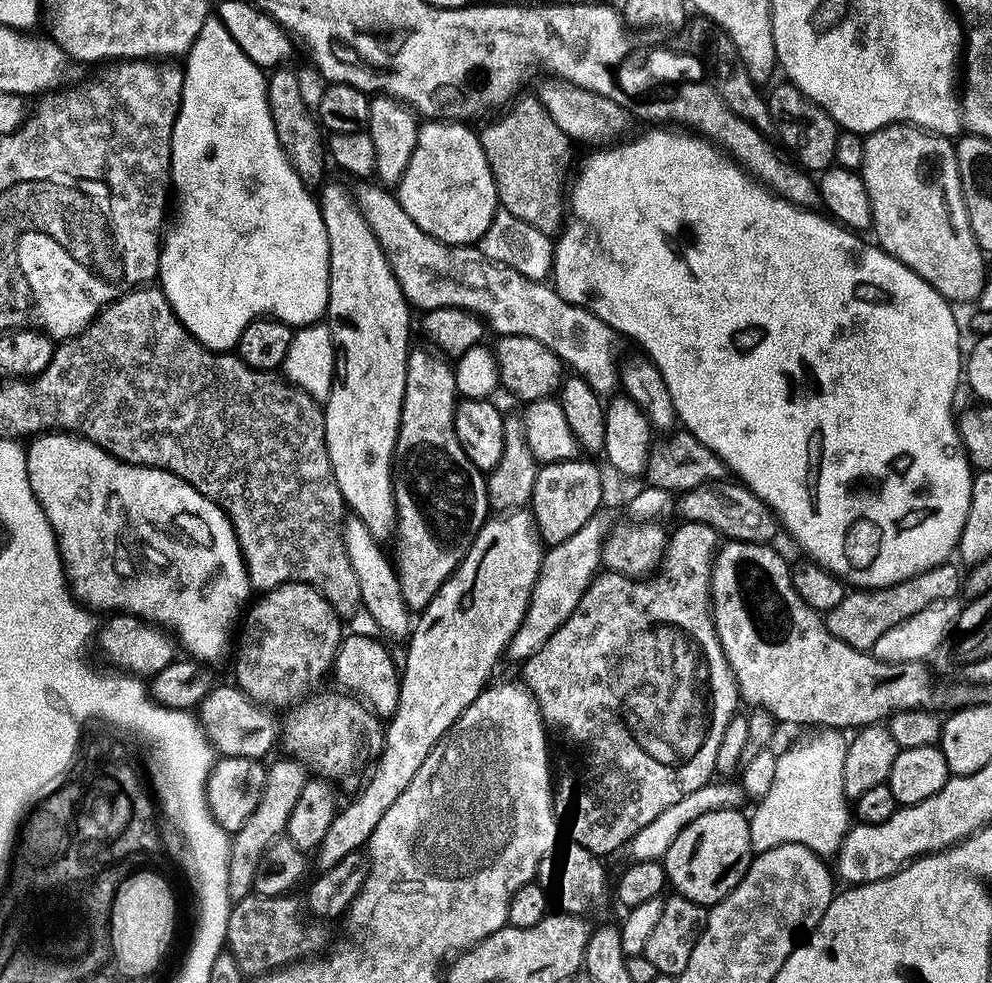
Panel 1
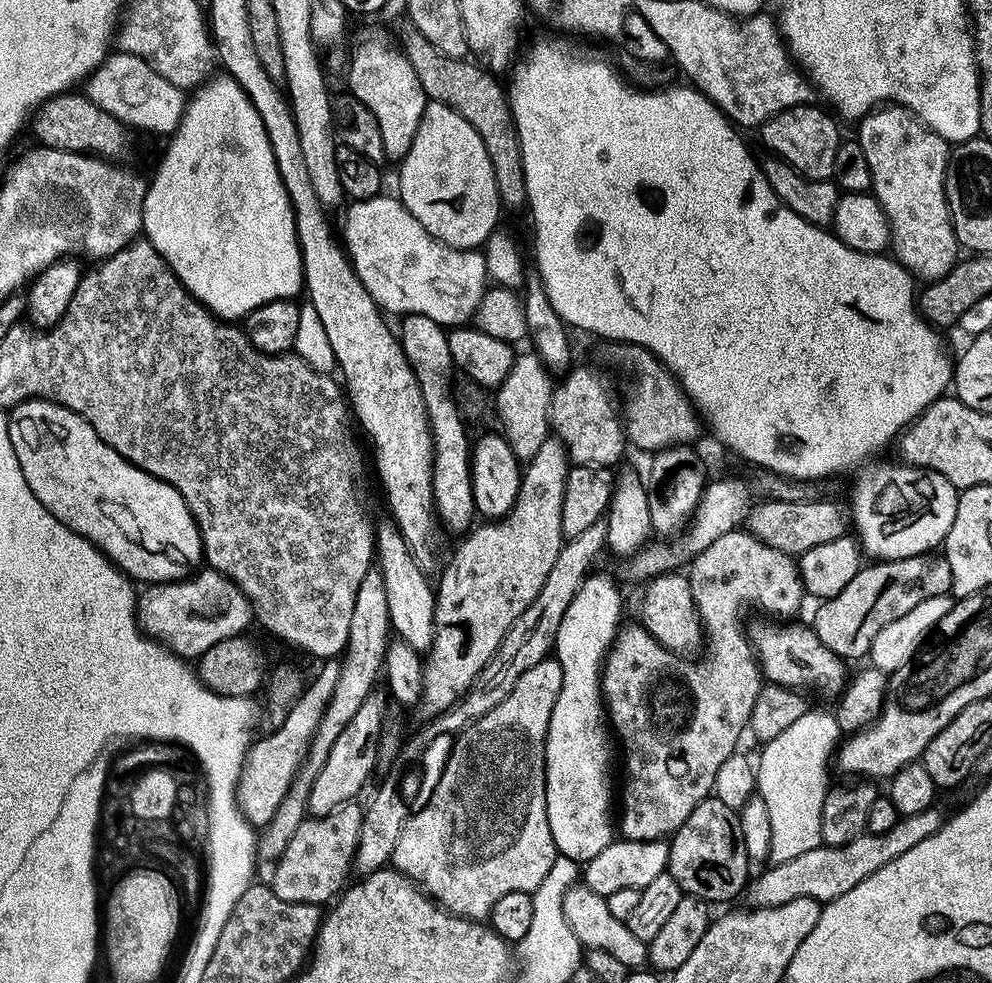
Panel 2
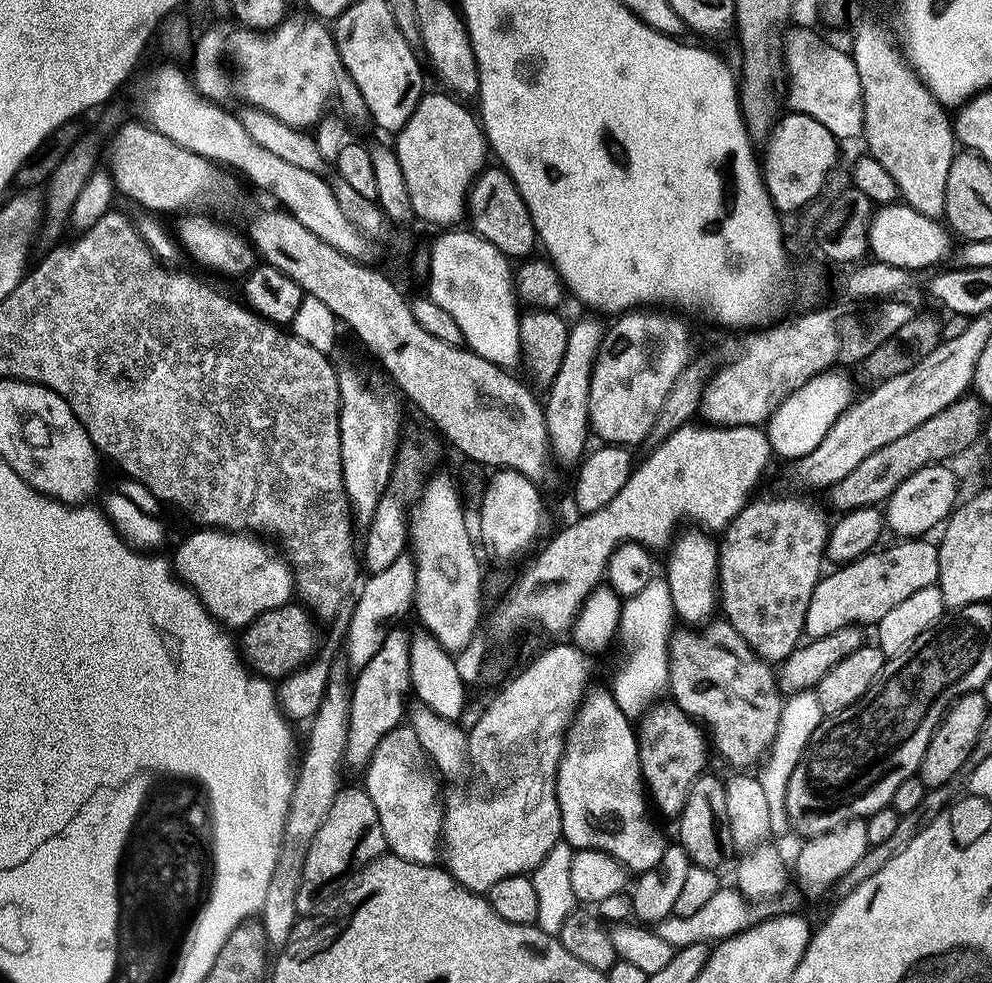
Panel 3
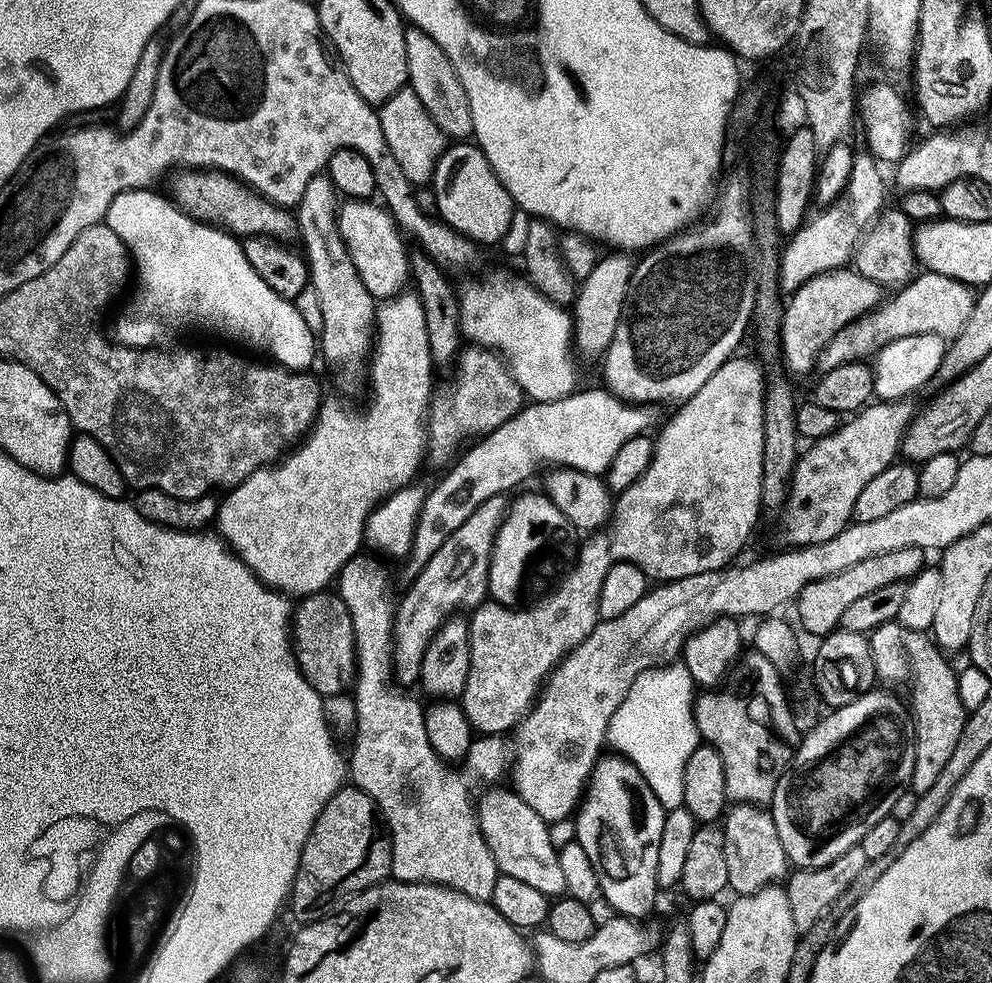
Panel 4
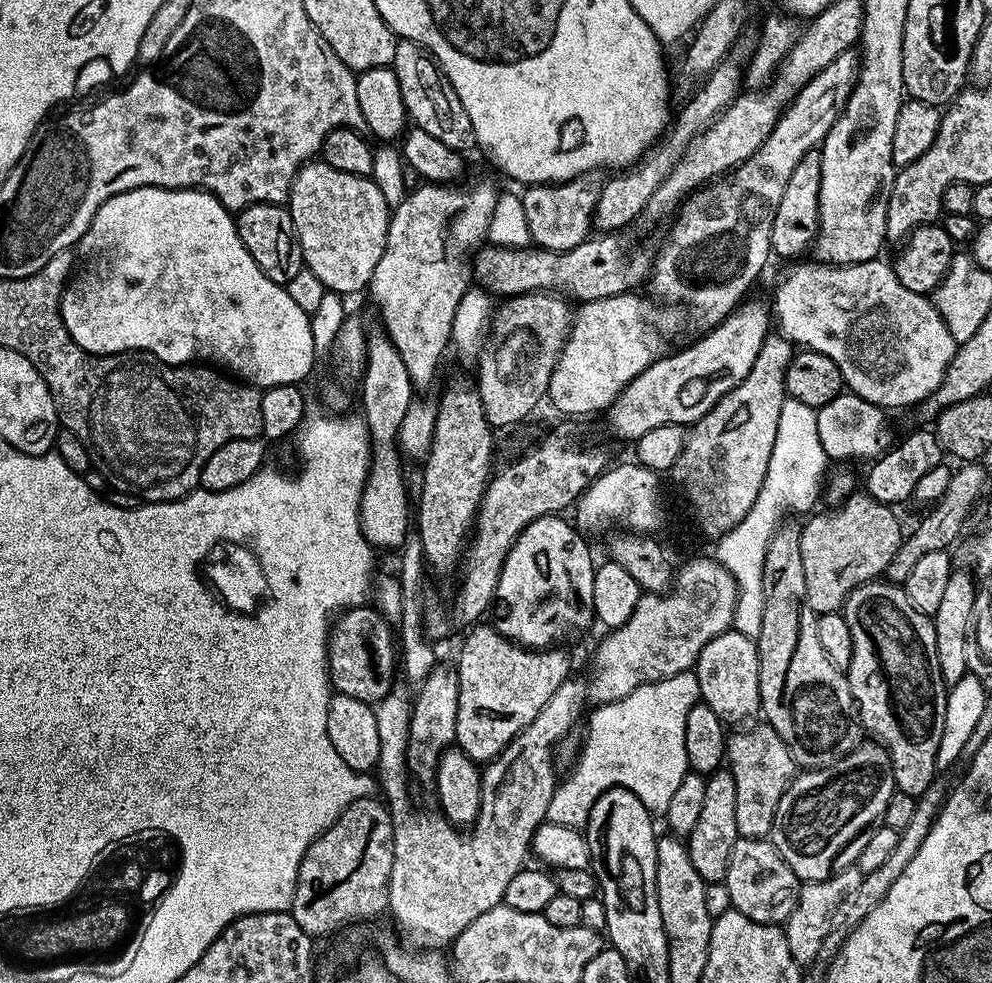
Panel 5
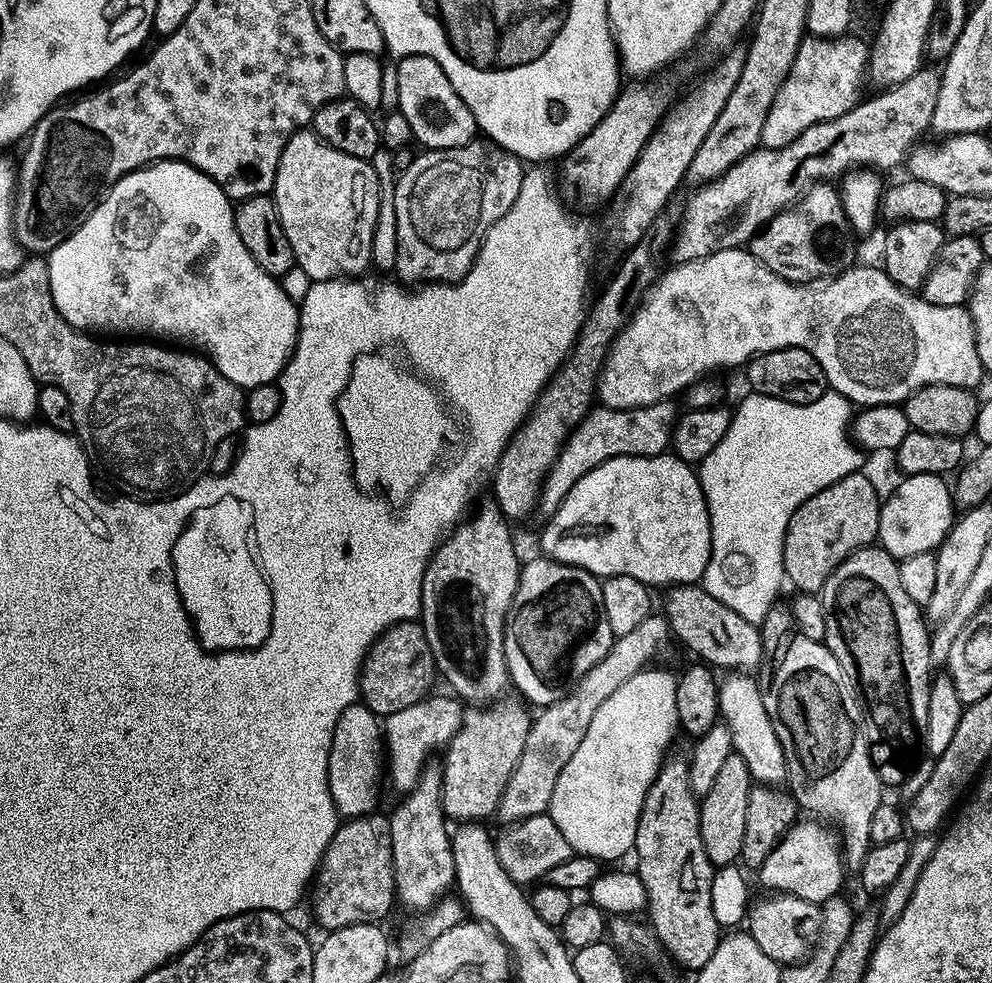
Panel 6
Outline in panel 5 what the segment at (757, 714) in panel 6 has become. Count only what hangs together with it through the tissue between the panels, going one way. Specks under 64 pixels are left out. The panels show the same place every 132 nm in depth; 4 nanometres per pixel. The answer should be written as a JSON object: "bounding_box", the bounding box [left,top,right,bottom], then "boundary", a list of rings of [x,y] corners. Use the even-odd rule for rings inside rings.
{"bounding_box":[695,630,759,722],"boundary":[[[735,630],[718,634],[713,640],[706,642],[699,658],[696,659],[695,672],[696,684],[700,687],[699,699],[706,706],[710,706],[710,710],[714,710],[714,714],[718,714],[721,720],[725,722],[740,720],[743,716],[748,716],[752,711],[756,712],[759,709],[759,654],[755,639],[745,638],[744,635]]]}

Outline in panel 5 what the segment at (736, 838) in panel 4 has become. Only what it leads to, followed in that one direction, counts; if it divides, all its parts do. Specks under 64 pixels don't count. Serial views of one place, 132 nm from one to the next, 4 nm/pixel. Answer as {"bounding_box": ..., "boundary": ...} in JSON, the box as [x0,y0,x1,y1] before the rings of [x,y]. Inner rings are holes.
{"bounding_box":[722,838,801,925],"boundary":[[[737,838],[730,850],[728,869],[722,883],[728,887],[728,902],[735,911],[759,924],[783,925],[796,909],[801,881],[790,870],[771,839]]]}

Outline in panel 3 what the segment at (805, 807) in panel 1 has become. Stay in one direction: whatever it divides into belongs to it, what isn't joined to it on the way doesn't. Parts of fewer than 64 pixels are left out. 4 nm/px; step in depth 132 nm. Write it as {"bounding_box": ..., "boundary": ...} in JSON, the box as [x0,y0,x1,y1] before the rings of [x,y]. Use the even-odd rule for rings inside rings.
{"bounding_box":[758,691,825,834],"boundary":[[[815,691],[794,692],[783,701],[781,716],[778,718],[777,732],[774,734],[772,745],[768,749],[766,759],[762,764],[764,769],[758,772],[762,794],[766,794],[766,803],[770,806],[770,822],[773,833],[778,834],[778,832],[784,831],[787,833],[789,831],[788,815],[784,809],[788,779],[810,738],[810,734],[820,725],[825,715]]]}

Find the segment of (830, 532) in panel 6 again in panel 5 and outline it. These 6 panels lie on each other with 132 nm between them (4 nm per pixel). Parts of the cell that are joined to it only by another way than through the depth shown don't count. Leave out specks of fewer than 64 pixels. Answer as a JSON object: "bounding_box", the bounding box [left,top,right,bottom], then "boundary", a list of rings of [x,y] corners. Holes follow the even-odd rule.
{"bounding_box":[800,491,902,614],"boundary":[[[853,491],[837,508],[840,509],[830,513],[829,516],[809,515],[805,519],[809,520],[803,522],[800,529],[801,560],[805,574],[804,600],[807,607],[817,614],[837,611],[859,584],[866,584],[883,577],[894,554],[898,554],[902,539],[900,524],[892,513],[895,511],[889,505],[882,504],[873,496],[869,496],[867,491]],[[828,528],[836,528],[832,536],[828,536]]]}

